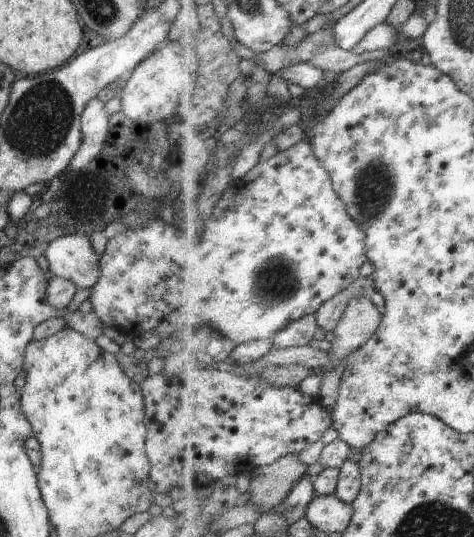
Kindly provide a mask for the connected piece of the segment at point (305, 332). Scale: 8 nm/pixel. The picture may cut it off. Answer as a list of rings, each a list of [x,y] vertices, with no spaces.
[[[315,315],[305,316],[300,320],[290,323],[284,330],[281,330],[273,339],[274,349],[285,349],[315,344],[314,334],[319,324]]]

